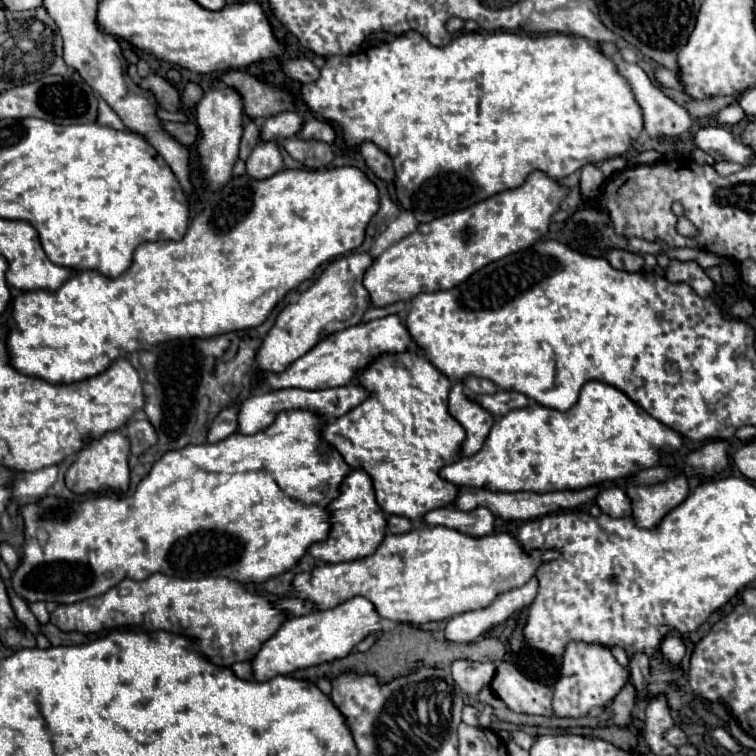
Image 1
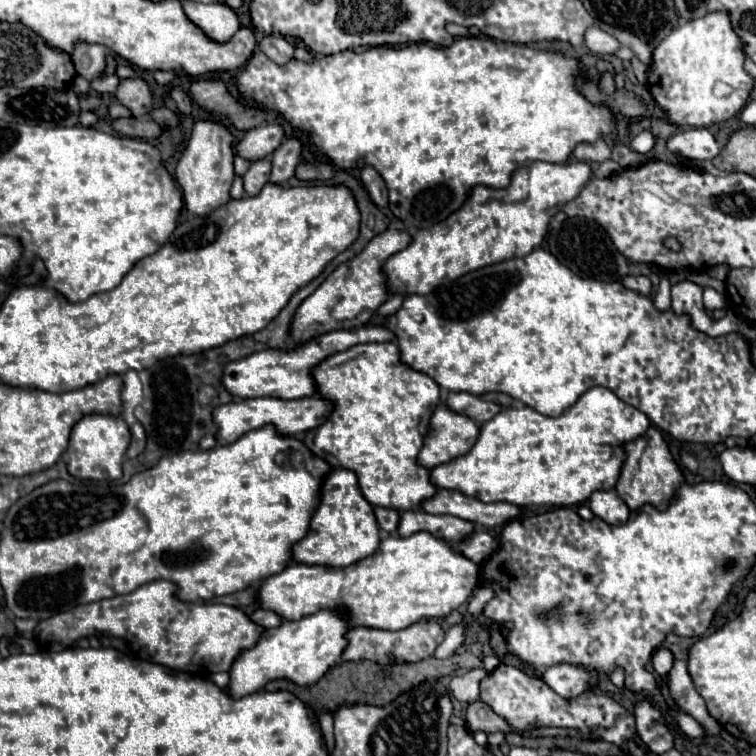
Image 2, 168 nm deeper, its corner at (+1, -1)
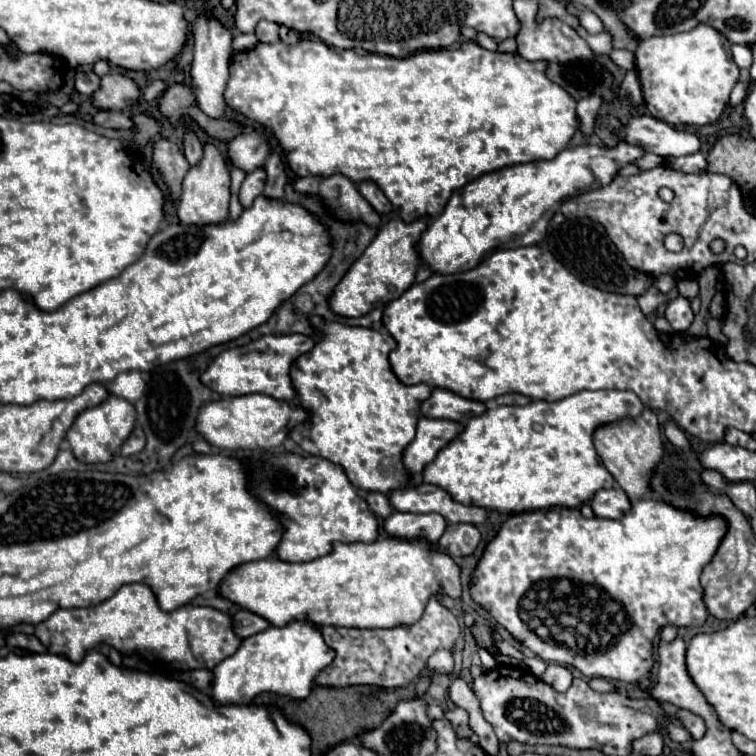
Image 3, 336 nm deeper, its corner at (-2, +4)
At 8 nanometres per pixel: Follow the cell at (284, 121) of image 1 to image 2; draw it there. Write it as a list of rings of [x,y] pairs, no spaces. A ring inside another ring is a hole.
[[[262,124],[248,130],[244,138],[236,144],[236,154],[248,162],[268,158],[282,142],[284,130],[280,124]]]

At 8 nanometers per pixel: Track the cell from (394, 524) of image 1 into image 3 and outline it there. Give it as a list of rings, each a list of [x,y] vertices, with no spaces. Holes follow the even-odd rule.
[[[365,493],[365,499],[369,503],[369,509],[381,517],[381,519],[387,519],[391,513],[393,513],[393,507],[389,503],[389,497],[383,495],[383,493]]]

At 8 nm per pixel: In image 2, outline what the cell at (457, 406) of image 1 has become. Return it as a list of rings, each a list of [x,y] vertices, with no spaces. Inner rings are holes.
[[[440,404],[430,418],[424,446],[418,454],[418,464],[424,468],[434,468],[438,464],[450,462],[466,454],[466,450],[474,446],[476,438],[476,422],[470,422],[470,418],[462,418],[462,414],[450,414],[450,410]]]

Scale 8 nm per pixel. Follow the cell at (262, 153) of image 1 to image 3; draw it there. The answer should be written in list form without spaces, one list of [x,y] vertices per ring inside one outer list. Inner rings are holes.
[[[263,167],[247,173],[243,185],[241,185],[241,191],[239,191],[239,199],[241,199],[241,205],[243,207],[249,207],[257,195],[263,193],[263,187],[265,187],[265,179],[267,179],[267,173]]]

